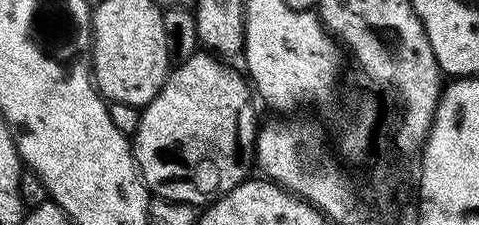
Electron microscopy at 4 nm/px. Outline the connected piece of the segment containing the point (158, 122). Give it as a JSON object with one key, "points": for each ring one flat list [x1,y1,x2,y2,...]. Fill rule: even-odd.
{"points":[[196,52,193,56,182,59,179,66,170,71,167,75,167,82,162,90,157,92,157,96,147,106,142,107,139,115,139,123,133,135,133,153,135,155,135,165,139,168,139,175,143,177,148,191,155,198,167,198,170,202,184,202,196,208,206,207,208,204,220,198,223,194,228,194,237,184,246,182,253,170,255,160,255,136,257,133,257,121,255,122,255,106,251,103,253,90,249,85,248,79,242,73,234,70,234,65,220,60,211,52]]}

